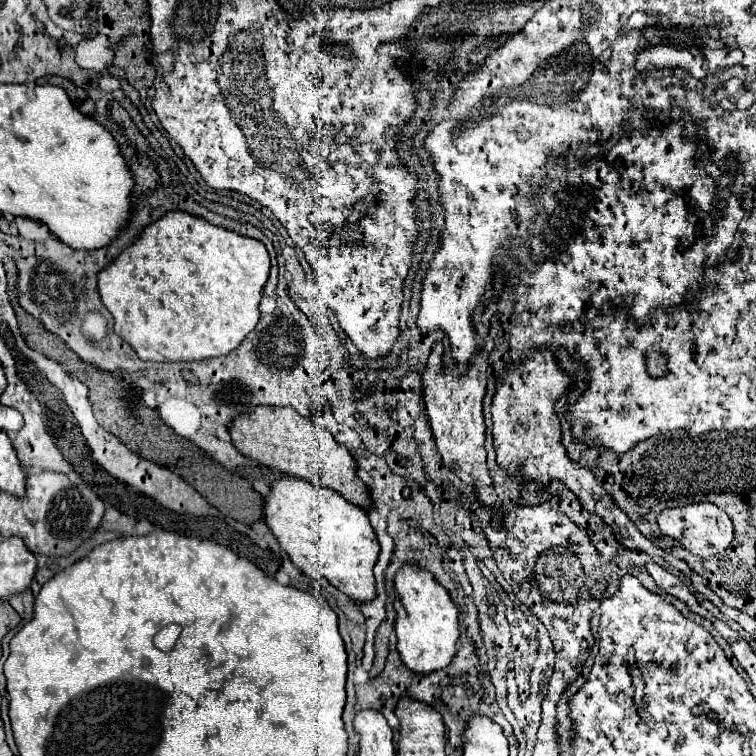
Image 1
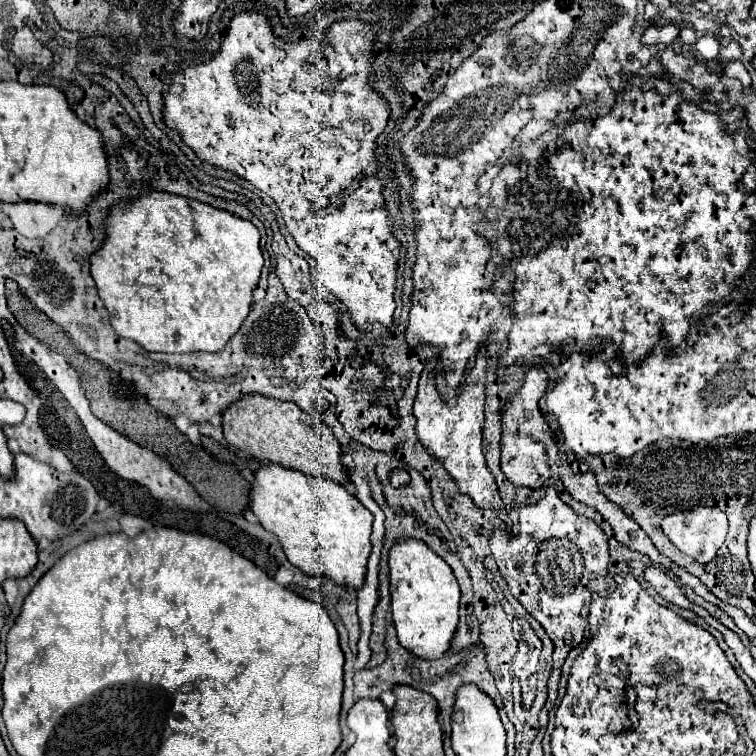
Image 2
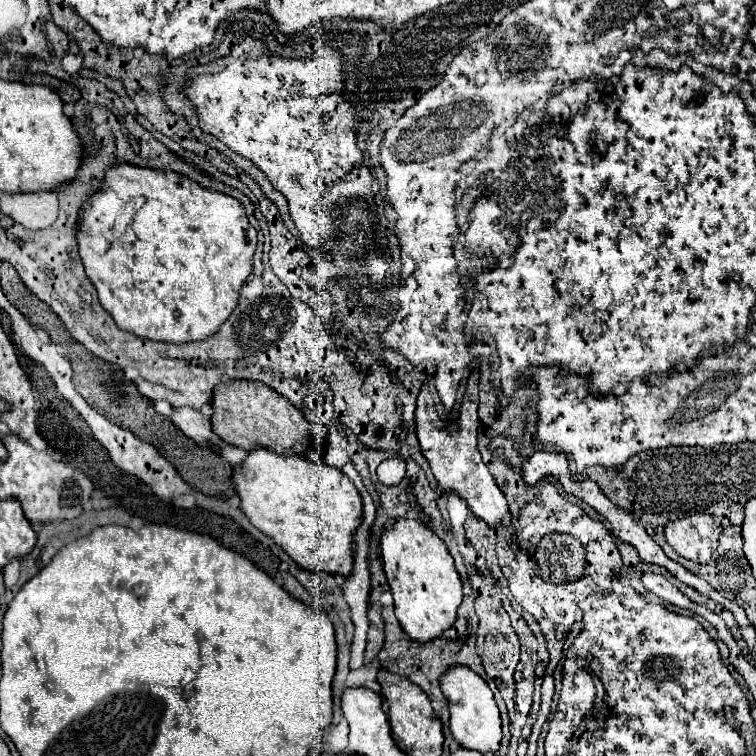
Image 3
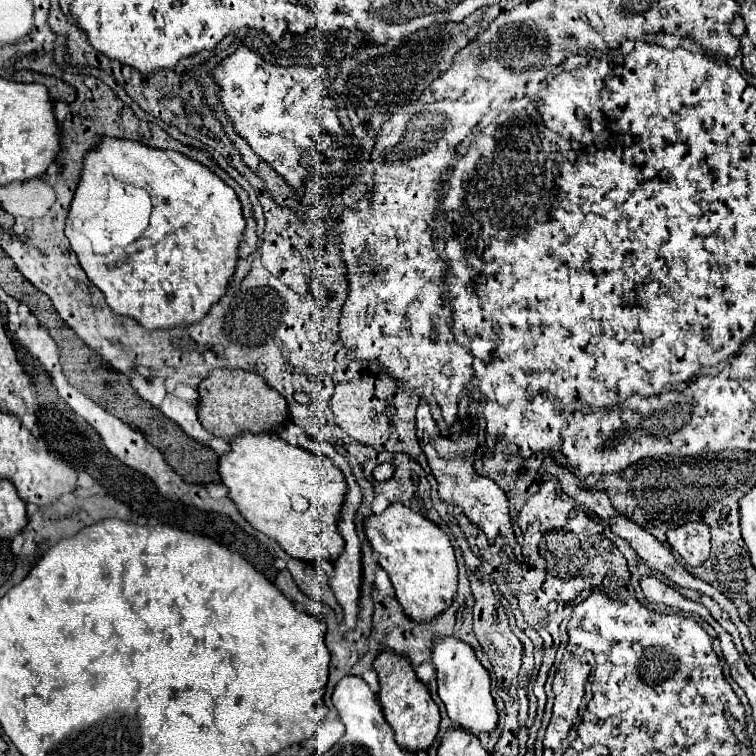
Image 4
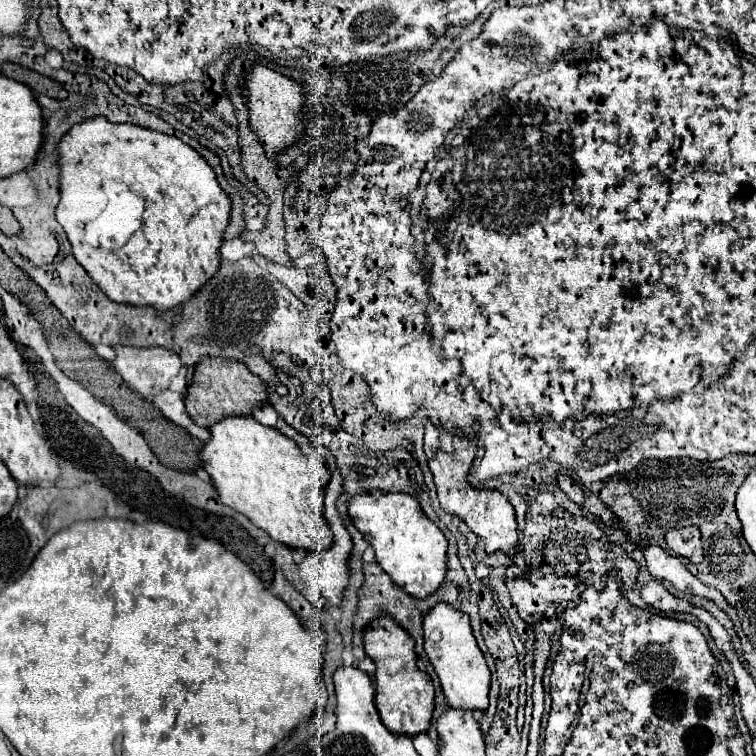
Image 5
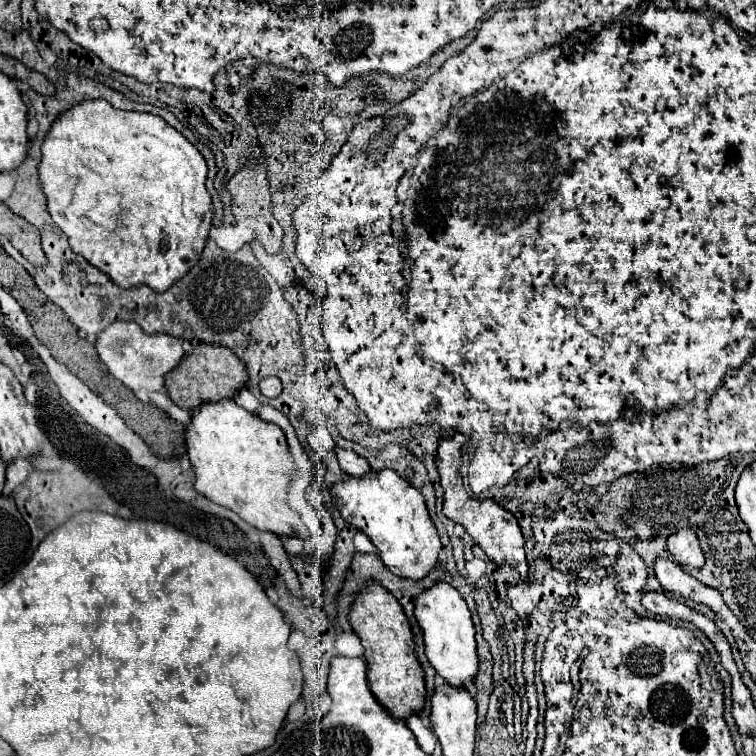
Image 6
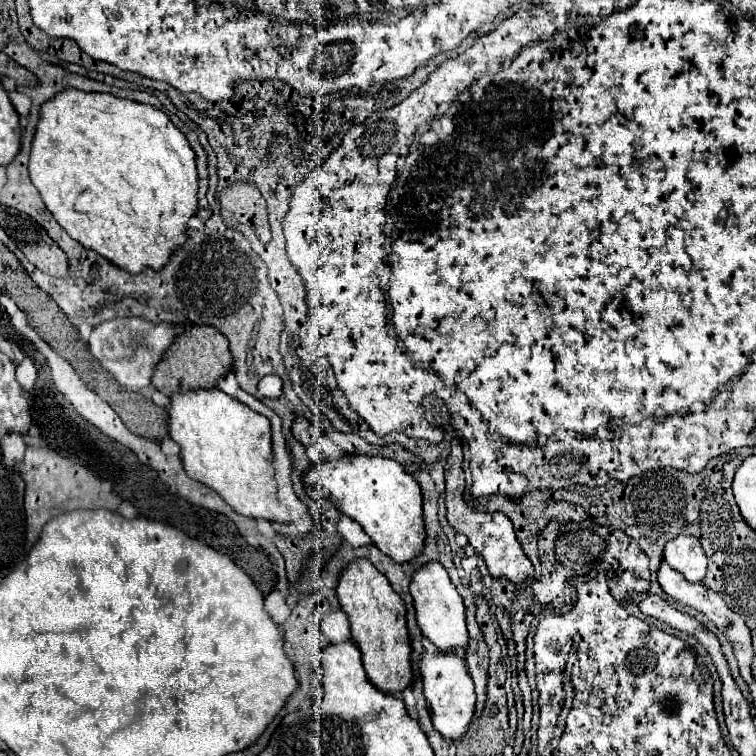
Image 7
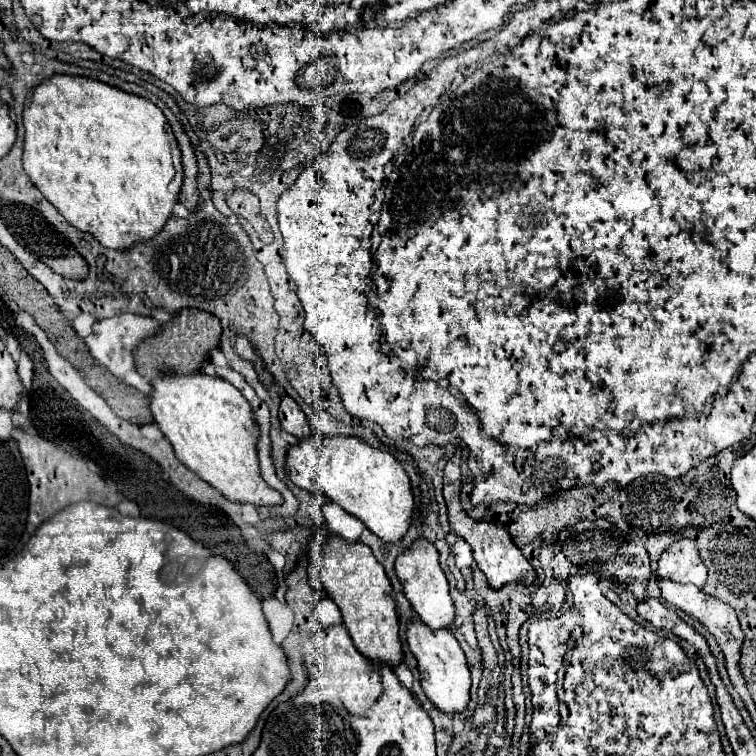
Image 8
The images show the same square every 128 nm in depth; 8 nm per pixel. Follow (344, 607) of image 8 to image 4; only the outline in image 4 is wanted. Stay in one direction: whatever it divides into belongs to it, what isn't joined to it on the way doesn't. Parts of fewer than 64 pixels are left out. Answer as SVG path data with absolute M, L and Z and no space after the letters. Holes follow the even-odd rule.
M382 652L372 666L380 680L378 698L382 702L382 712L388 724L394 728L398 746L408 752L428 750L434 744L440 728L440 712L434 700L430 698L428 686L416 678L410 662L404 656L396 656L394 652Z

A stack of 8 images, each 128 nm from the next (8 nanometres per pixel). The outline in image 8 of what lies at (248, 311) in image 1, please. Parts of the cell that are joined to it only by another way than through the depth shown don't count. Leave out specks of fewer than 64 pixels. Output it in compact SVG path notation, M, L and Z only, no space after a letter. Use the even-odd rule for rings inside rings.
M56 74L50 80L46 80L46 82L42 82L40 86L34 88L32 104L24 110L24 128L26 128L24 170L26 170L28 178L44 194L44 198L66 218L66 222L70 226L74 226L76 230L92 234L94 240L98 240L102 246L106 246L110 250L130 250L132 244L136 244L136 242L150 242L150 238L154 238L162 230L166 220L170 220L172 208L178 202L178 194L180 194L182 182L184 182L182 152L180 152L180 146L176 142L176 136L174 136L166 116L150 100L126 94L126 92L122 92L114 86L108 86L104 82L98 82L98 80L90 80L90 78L82 78L82 76Z

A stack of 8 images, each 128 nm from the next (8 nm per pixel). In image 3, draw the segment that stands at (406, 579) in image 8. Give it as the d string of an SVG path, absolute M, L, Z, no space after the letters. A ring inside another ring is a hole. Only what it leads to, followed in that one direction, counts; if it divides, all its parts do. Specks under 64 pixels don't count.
M452 668L452 672L446 672L440 686L450 706L450 730L454 740L462 748L476 750L480 754L496 754L500 750L502 740L500 712L486 680L472 672L470 668Z

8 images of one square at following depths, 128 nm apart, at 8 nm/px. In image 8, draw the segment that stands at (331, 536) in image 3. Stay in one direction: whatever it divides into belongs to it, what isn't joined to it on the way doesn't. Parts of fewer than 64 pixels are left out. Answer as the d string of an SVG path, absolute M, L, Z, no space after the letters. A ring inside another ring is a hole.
M196 372L192 376L160 376L152 386L150 408L154 420L170 440L176 458L188 470L222 492L230 502L254 506L280 506L284 502L282 496L260 476L256 450L260 428L254 420L254 410L232 384Z

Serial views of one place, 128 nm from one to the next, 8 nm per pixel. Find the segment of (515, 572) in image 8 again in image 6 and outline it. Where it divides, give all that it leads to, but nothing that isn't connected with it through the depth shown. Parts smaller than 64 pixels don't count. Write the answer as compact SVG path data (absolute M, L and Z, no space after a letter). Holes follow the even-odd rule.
M440 440L436 448L436 468L440 474L440 486L444 490L444 508L442 512L454 520L456 524L462 524L466 532L474 538L474 542L486 552L490 560L494 560L498 566L510 564L514 566L522 578L526 578L528 564L524 556L524 536L520 532L518 520L502 506L498 506L494 500L476 500L472 498L460 476L460 464L462 464L462 446L466 440Z

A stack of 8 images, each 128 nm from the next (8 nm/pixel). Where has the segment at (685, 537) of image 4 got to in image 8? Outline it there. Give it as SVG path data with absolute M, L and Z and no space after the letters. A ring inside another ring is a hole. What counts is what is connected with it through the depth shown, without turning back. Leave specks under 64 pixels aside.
M690 538L678 540L662 552L658 560L658 578L670 578L676 582L704 588L706 566L698 554L696 544Z

